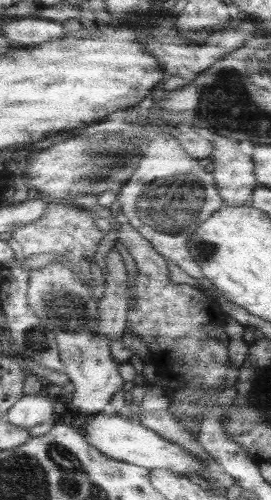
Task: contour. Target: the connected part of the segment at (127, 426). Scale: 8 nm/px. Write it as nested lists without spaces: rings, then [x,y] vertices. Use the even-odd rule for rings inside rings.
[[[103,412],[93,415],[91,421],[85,422],[80,430],[88,438],[89,444],[96,448],[106,458],[113,461],[133,464],[149,470],[169,470],[175,474],[187,473],[201,474],[205,467],[195,459],[195,455],[189,454],[181,446],[169,442],[154,430],[149,430],[140,422],[134,422],[131,418],[125,418],[119,413],[105,415]]]

